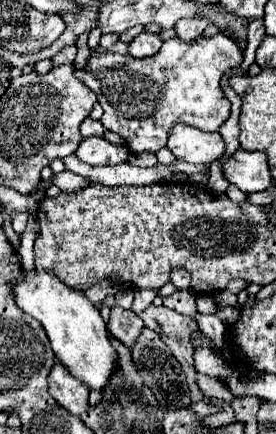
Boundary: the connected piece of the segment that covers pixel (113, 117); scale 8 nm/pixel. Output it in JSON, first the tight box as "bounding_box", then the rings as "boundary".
{"bounding_box":[75,33,241,155],"boundary":[[[221,33],[209,39],[199,37],[193,45],[173,37],[163,43],[157,55],[145,59],[119,53],[91,53],[83,69],[75,67],[75,77],[97,93],[99,105],[105,111],[101,117],[103,127],[117,133],[131,155],[139,155],[163,149],[169,139],[169,129],[177,123],[201,131],[219,131],[231,109],[219,81],[241,59],[239,45]]]}

